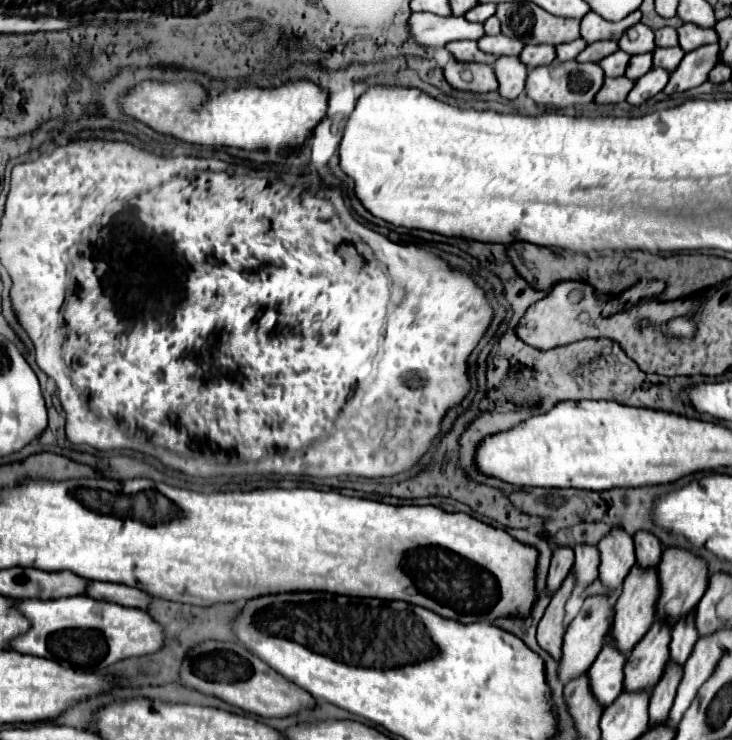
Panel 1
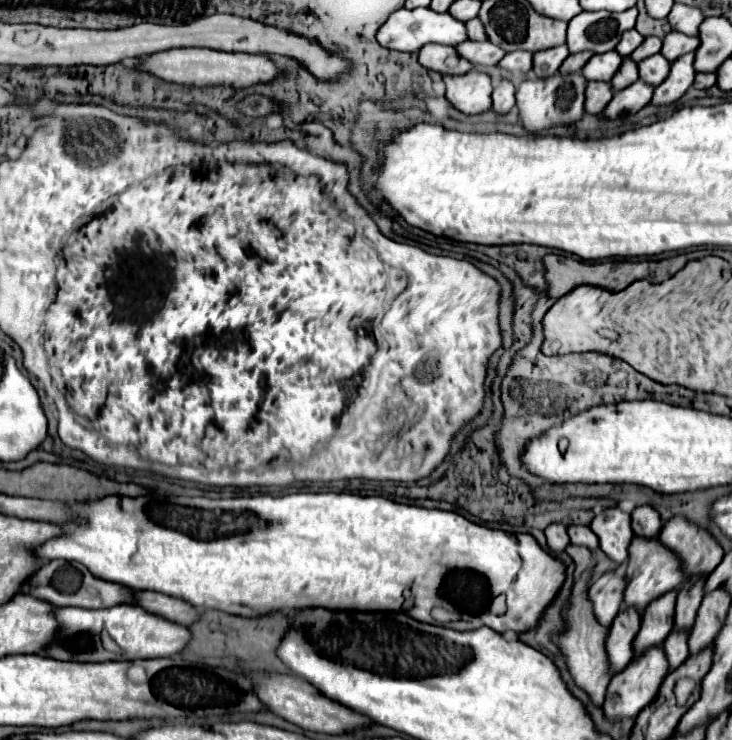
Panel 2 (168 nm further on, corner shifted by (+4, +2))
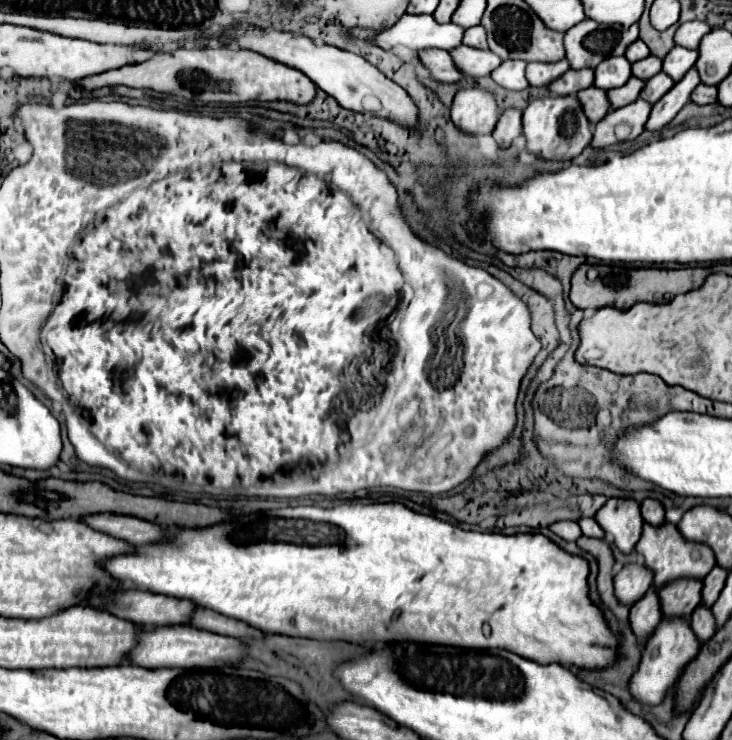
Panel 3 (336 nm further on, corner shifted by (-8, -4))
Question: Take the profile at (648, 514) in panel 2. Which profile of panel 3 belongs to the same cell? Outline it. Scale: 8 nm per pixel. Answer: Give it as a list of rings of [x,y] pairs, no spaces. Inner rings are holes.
[[[654,498],[642,500],[642,518],[652,526],[660,526],[664,522],[664,506]]]

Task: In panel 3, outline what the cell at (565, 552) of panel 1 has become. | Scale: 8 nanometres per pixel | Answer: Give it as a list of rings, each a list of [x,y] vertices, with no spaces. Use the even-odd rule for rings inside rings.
[[[562,520],[562,522],[554,522],[552,526],[550,526],[550,530],[556,534],[556,536],[560,536],[560,538],[564,538],[564,540],[578,540],[580,538],[580,526],[578,526],[578,522],[572,522],[572,520]]]

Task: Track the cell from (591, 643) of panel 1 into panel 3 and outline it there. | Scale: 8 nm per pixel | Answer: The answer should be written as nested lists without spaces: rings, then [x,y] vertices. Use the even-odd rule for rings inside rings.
[[[626,564],[614,576],[614,594],[622,604],[638,602],[652,586],[652,570],[642,564]]]

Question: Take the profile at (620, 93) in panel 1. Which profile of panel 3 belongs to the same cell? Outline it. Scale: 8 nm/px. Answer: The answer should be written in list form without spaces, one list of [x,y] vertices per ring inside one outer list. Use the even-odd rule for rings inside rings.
[[[596,86],[582,90],[580,94],[576,94],[576,98],[580,100],[590,124],[598,124],[606,116],[606,112],[610,110],[610,102],[608,102],[606,92],[600,92],[600,88],[596,88]]]

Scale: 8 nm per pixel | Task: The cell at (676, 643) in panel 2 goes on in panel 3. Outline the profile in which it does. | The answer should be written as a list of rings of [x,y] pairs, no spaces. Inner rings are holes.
[[[700,604],[692,612],[690,624],[692,624],[692,630],[696,632],[696,636],[698,636],[700,642],[710,640],[714,636],[714,632],[716,632],[716,620],[712,616],[712,608],[710,606],[704,606],[704,604]]]

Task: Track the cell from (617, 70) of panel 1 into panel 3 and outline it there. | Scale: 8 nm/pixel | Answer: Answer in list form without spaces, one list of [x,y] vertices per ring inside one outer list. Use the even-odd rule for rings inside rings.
[[[616,56],[616,58],[608,58],[608,60],[600,62],[594,68],[594,74],[596,74],[594,86],[602,88],[602,90],[624,86],[628,82],[628,78],[632,76],[630,62],[624,56]]]

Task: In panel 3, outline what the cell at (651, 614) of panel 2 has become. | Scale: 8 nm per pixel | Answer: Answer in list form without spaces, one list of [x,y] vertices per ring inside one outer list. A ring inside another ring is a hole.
[[[674,580],[658,590],[664,616],[690,616],[700,604],[702,580]]]

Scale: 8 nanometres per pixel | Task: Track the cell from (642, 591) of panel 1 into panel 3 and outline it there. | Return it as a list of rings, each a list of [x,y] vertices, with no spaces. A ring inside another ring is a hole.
[[[668,520],[664,524],[660,524],[660,528],[652,528],[652,524],[644,524],[642,538],[636,544],[636,552],[644,556],[644,564],[654,572],[656,588],[662,588],[664,584],[676,580],[676,578],[684,578],[684,576],[702,580],[716,566],[714,552],[706,544],[692,544],[690,540],[684,540],[684,536],[680,536],[676,524],[672,524]]]

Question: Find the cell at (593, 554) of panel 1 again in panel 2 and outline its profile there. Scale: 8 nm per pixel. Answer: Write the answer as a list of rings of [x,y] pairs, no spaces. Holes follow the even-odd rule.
[[[568,526],[570,544],[586,546],[588,550],[598,550],[598,538],[588,526]]]

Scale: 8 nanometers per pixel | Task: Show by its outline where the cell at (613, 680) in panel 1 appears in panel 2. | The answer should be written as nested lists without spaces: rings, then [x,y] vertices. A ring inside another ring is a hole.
[[[632,608],[618,612],[614,618],[608,638],[606,638],[606,652],[608,652],[608,668],[612,674],[624,670],[632,662],[632,638],[638,634],[640,628],[640,614]]]

